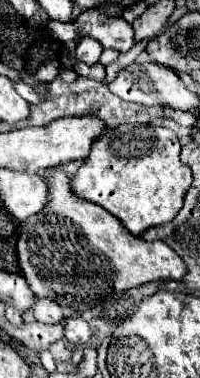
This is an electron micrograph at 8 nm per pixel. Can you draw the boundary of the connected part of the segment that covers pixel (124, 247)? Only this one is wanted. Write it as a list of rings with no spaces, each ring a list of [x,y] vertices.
[[[48,168],[44,172],[44,178],[48,180],[48,192],[50,192],[50,204],[46,208],[22,222],[20,236],[16,242],[16,258],[22,272],[22,278],[30,286],[30,290],[36,294],[36,298],[50,298],[60,306],[72,308],[74,312],[84,312],[96,304],[100,304],[106,296],[114,292],[122,292],[140,284],[148,284],[152,280],[180,280],[184,276],[184,264],[182,258],[164,242],[154,240],[146,242],[144,238],[132,236],[118,218],[114,218],[110,212],[100,208],[94,202],[88,202],[84,198],[78,198],[72,188],[70,180],[64,170],[60,168]]]

